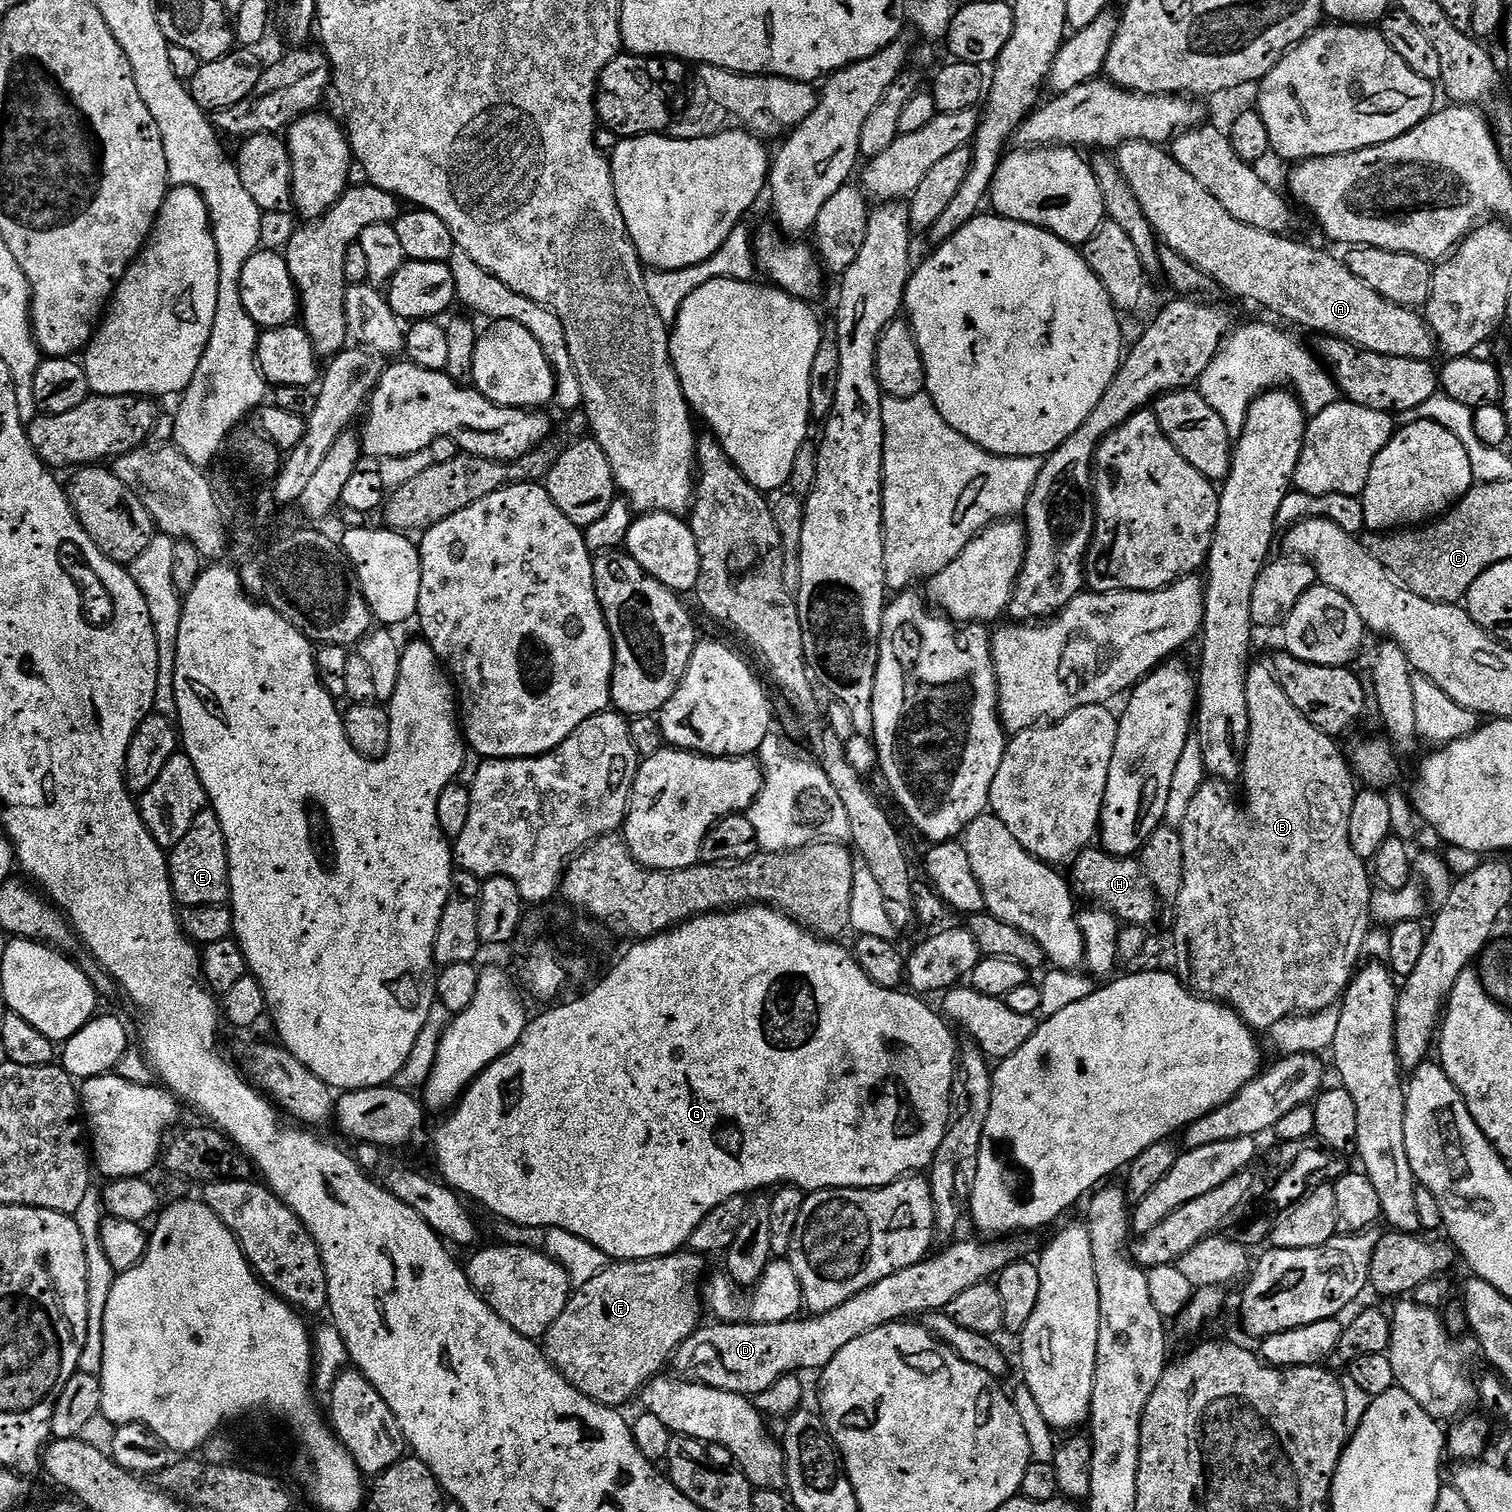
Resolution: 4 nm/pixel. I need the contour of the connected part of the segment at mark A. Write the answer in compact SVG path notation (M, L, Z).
M1132 140L1117 149L1114 159L1163 245L1205 272L1212 279L1213 285L1220 287L1221 284L1230 295L1253 300L1266 311L1273 312L1276 316L1285 316L1290 323L1297 324L1300 328L1324 332L1320 334L1325 337L1337 336L1339 340L1348 340L1359 348L1387 356L1427 361L1433 359L1432 329L1417 309L1404 308L1370 290L1370 286L1366 286L1362 278L1354 278L1354 274L1350 274L1343 259L1336 257L1335 260L1330 253L1323 252L1320 248L1311 248L1308 244L1287 240L1287 235L1275 236L1266 230L1246 226L1246 222L1238 222L1238 218L1230 218L1230 214L1222 210L1218 198L1214 198L1210 190L1204 189L1191 174L1182 170L1182 166L1178 166L1171 151L1158 144L1147 144L1144 140Z

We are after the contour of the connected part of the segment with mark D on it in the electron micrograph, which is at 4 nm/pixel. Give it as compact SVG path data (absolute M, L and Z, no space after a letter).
M992 1238L987 1241L989 1244L979 1244L976 1240L957 1239L943 1249L945 1252L940 1252L937 1256L929 1255L919 1260L914 1266L906 1266L906 1270L898 1270L890 1274L890 1278L882 1278L882 1282L874 1282L874 1286L854 1294L854 1298L842 1302L842 1306L821 1316L809 1315L807 1317L809 1320L797 1318L781 1324L712 1322L709 1328L700 1326L688 1340L682 1342L672 1356L671 1367L676 1367L677 1377L687 1378L693 1384L705 1384L714 1390L726 1390L749 1398L761 1396L785 1374L799 1373L801 1371L799 1368L824 1369L834 1358L834 1354L842 1350L842 1346L854 1342L854 1338L862 1338L862 1334L870 1334L870 1330L878 1330L884 1324L904 1322L909 1318L919 1317L921 1314L947 1309L948 1304L954 1302L958 1294L962 1294L962 1290L970 1290L970 1286L991 1281L1006 1265L1021 1259L1025 1252L1024 1244L1020 1240L1023 1239Z

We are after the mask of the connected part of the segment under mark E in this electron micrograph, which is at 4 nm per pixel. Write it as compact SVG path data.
M200 812L198 818L194 818L194 826L186 830L186 838L182 838L178 846L171 848L167 857L168 877L177 905L189 908L229 903L232 891L228 881L228 847L215 812Z

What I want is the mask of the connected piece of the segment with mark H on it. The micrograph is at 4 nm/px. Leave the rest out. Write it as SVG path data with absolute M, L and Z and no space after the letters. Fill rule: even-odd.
M1089 846L1071 861L1070 869L1071 868L1071 887L1075 889L1081 897L1084 895L1086 899L1092 900L1088 902L1112 913L1118 921L1128 926L1136 925L1139 928L1147 929L1155 920L1158 906L1160 906L1160 899L1153 886L1152 880L1148 878L1144 865L1139 859L1130 856L1112 856L1109 852L1105 852L1099 847Z

